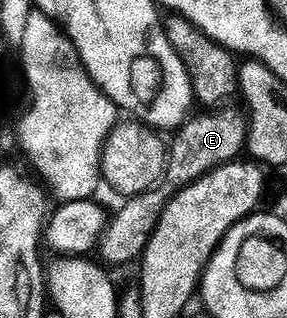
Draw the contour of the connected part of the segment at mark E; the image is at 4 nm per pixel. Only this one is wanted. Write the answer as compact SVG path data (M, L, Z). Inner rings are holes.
M226 105L202 114L191 116L183 127L177 130L174 143L169 146L167 169L162 178L152 189L144 194L131 196L124 201L118 213L111 216L98 244L99 258L105 264L122 265L133 260L139 260L149 238L156 228L165 205L184 187L200 179L206 172L212 171L222 164L237 160L247 146L248 122L241 108Z

